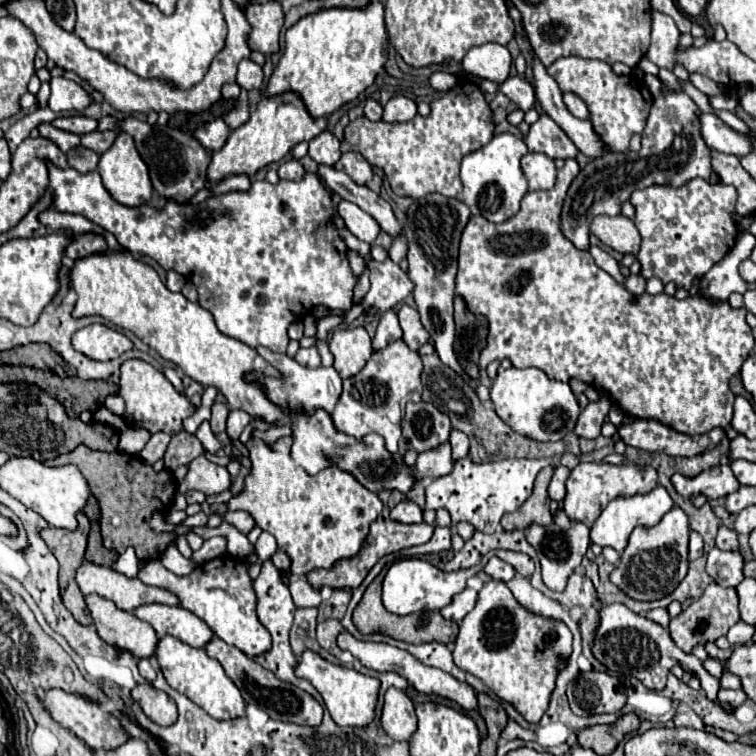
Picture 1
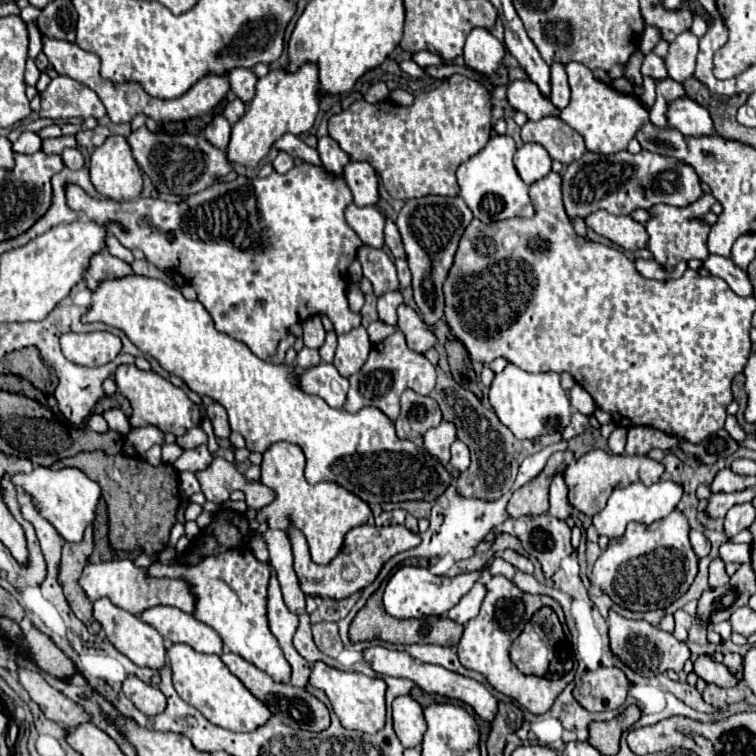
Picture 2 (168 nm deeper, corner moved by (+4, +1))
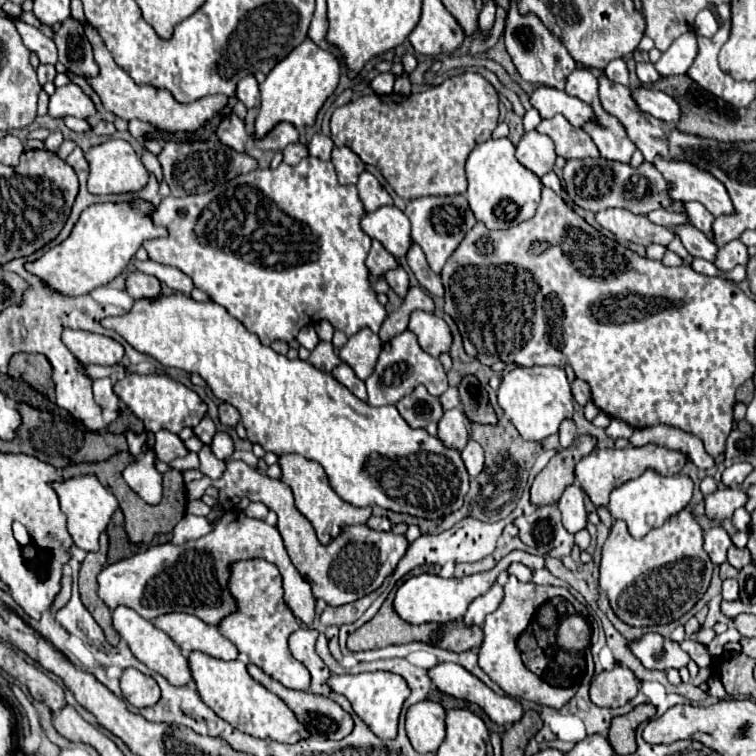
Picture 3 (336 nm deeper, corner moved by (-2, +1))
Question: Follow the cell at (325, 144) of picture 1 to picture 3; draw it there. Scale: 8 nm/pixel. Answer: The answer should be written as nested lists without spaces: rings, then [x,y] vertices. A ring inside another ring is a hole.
[[[333,147],[331,161],[333,161],[335,169],[337,169],[337,175],[339,175],[339,183],[341,185],[355,183],[357,181],[357,175],[365,169],[363,161],[349,147]]]

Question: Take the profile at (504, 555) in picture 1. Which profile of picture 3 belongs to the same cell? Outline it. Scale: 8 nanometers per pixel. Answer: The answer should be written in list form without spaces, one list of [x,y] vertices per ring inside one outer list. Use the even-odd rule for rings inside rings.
[[[514,550],[503,557],[498,564],[488,570],[481,573],[467,575],[467,577],[461,577],[461,579],[443,579],[439,575],[431,575],[431,573],[421,573],[421,575],[415,575],[415,577],[409,577],[395,593],[395,601],[393,601],[393,607],[397,611],[397,615],[401,619],[405,619],[407,623],[413,623],[413,625],[421,625],[421,623],[429,623],[429,621],[435,621],[435,623],[447,623],[447,621],[455,621],[455,619],[461,619],[463,613],[467,611],[469,603],[483,595],[497,579],[497,575],[501,571],[505,571],[509,567],[509,563],[513,561],[521,561],[523,565],[527,565],[529,569],[543,569],[543,557],[539,555],[531,555],[527,551]]]

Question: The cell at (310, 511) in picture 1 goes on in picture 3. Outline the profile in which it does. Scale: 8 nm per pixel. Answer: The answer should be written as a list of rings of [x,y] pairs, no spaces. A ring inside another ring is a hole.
[[[289,453],[289,455],[279,457],[279,467],[281,467],[281,481],[285,485],[289,485],[293,491],[295,507],[311,521],[311,525],[323,545],[329,545],[337,535],[343,533],[345,527],[363,525],[371,517],[371,507],[353,507],[351,503],[343,501],[331,489],[327,475],[323,473],[323,467],[317,461],[311,461],[297,453]]]

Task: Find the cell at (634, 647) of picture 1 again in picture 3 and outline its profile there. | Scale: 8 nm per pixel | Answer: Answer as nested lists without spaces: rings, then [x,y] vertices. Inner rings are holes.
[[[645,633],[639,639],[629,641],[629,649],[647,669],[667,671],[681,669],[689,663],[689,655],[679,647],[679,643],[665,639],[659,633]]]

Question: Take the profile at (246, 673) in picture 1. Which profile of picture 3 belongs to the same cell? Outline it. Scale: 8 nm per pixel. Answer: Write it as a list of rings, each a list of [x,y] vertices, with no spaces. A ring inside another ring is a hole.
[[[247,665],[247,671],[249,671],[249,675],[257,681],[257,683],[261,683],[265,689],[269,689],[271,693],[275,693],[293,713],[295,713],[295,717],[297,717],[297,721],[311,733],[311,735],[323,735],[323,737],[327,737],[327,739],[343,739],[345,735],[349,735],[351,733],[351,729],[353,729],[353,719],[351,719],[351,715],[349,713],[345,713],[335,701],[331,701],[331,699],[327,699],[327,697],[323,697],[323,695],[315,695],[315,693],[311,693],[311,691],[295,691],[295,689],[287,689],[287,687],[283,687],[279,681],[275,681],[273,677],[269,677],[263,669],[259,669],[257,665]]]

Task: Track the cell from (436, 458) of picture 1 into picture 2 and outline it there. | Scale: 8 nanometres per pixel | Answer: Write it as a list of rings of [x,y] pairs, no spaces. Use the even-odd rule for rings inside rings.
[[[443,421],[441,425],[429,429],[425,435],[425,449],[435,457],[439,459],[443,465],[449,463],[449,447],[451,443],[457,439],[457,429],[451,421]]]

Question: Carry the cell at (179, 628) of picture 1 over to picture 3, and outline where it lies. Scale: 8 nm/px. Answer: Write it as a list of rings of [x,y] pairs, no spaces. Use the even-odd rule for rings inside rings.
[[[165,613],[153,621],[173,643],[185,651],[201,651],[217,659],[235,659],[237,647],[219,633],[217,627],[189,613]]]

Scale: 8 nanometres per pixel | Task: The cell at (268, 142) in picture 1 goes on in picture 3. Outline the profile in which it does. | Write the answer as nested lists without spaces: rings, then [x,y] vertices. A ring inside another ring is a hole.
[[[305,39],[299,47],[295,47],[283,61],[279,61],[265,81],[259,85],[261,89],[261,109],[255,119],[253,139],[263,139],[275,125],[287,121],[297,127],[311,127],[317,119],[319,109],[325,99],[335,91],[339,81],[339,61],[333,53],[317,47],[311,39]]]

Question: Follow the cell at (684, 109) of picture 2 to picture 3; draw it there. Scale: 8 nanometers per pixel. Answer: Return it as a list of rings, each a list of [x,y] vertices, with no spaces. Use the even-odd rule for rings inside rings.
[[[639,87],[639,89],[633,89],[633,97],[645,113],[649,113],[661,121],[675,125],[675,123],[679,123],[679,119],[683,115],[679,103],[671,95],[659,91],[659,89]]]

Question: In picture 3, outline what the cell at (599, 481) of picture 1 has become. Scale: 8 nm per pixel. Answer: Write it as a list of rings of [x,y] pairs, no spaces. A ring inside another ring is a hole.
[[[643,445],[643,447],[625,447],[625,449],[597,449],[591,451],[587,457],[583,457],[577,467],[575,467],[575,479],[581,483],[583,491],[589,495],[589,499],[593,501],[595,507],[605,507],[607,505],[607,497],[613,489],[617,489],[619,485],[639,477],[643,471],[651,469],[659,475],[677,475],[683,465],[687,463],[687,457],[679,451],[669,451],[665,447],[657,447],[657,445]]]

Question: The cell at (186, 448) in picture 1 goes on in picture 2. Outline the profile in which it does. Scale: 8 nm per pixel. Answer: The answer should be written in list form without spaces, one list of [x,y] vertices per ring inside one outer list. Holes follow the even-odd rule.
[[[201,425],[189,429],[185,435],[177,437],[177,443],[183,447],[183,449],[195,449],[199,445],[205,445],[207,443],[207,437],[205,437],[205,431],[201,429]]]

